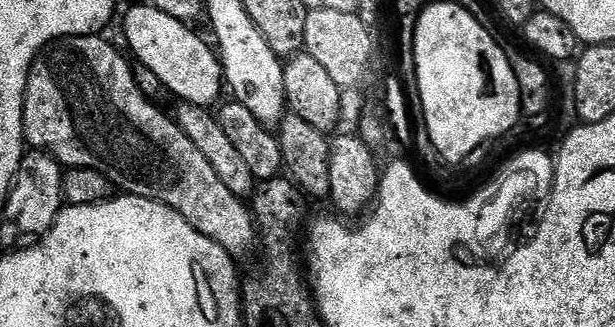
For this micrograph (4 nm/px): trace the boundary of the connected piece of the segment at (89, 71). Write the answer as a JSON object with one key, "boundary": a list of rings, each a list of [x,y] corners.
{"boundary":[[[72,36],[70,48],[61,40],[55,41],[49,48],[41,51],[30,66],[22,117],[25,141],[29,145],[31,142],[35,151],[45,152],[63,167],[92,168],[106,174],[119,191],[162,202],[168,192],[174,192],[176,186],[182,184],[184,168],[198,156],[200,148],[196,148],[196,144],[192,144],[192,140],[184,136],[176,123],[162,124],[164,132],[152,134],[148,132],[148,120],[136,120],[134,116],[136,114],[128,114],[116,100],[116,92],[110,92],[104,86],[102,76],[98,74],[90,58],[76,44],[72,44]]]}

